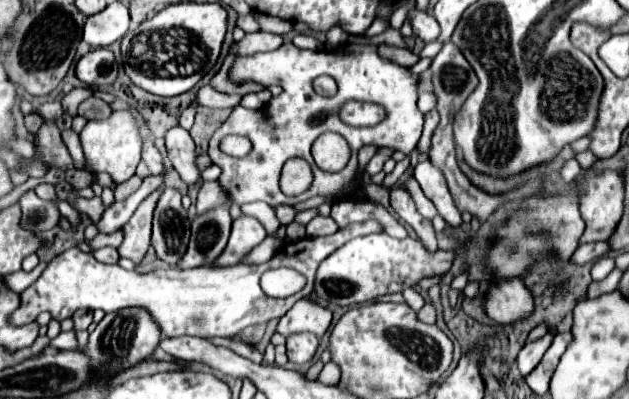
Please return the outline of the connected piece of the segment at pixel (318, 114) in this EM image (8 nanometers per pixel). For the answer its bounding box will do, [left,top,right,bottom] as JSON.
[209,42,423,239]

